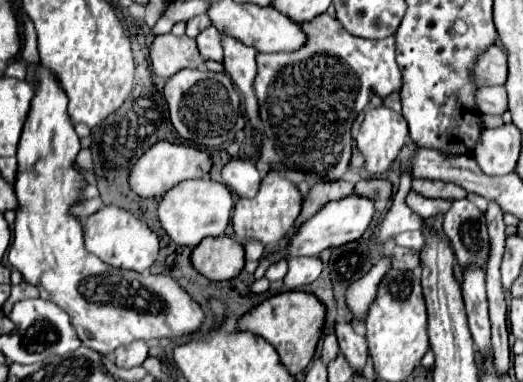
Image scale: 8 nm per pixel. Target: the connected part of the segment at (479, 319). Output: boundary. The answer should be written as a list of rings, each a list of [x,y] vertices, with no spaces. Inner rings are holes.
[[[469,268],[463,272],[463,302],[469,318],[469,330],[477,350],[483,356],[491,352],[489,340],[489,308],[487,308],[487,294],[485,294],[485,272],[479,268]]]

